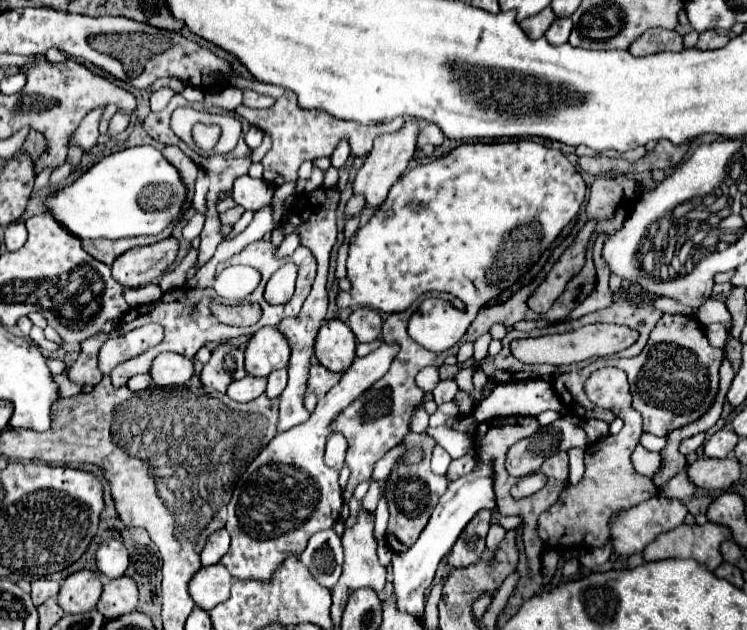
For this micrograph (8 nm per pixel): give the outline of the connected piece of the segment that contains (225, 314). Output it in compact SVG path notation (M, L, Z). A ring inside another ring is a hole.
M213 302L211 312L219 316L223 324L231 324L231 326L251 326L261 318L261 308L249 302L239 302L233 306L223 306L223 304Z

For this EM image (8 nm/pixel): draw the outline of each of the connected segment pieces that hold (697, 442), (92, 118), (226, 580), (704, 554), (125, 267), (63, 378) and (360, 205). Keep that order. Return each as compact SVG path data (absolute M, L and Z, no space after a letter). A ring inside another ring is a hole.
M697 434L697 436L693 436L693 438L685 438L685 440L681 442L681 446L679 446L679 452L681 452L681 454L691 454L691 452L695 452L695 450L703 444L703 440L705 440L705 434Z
M105 106L103 108L93 108L79 124L77 128L77 144L83 148L83 150L91 150L97 144L97 138L99 138L99 132L97 132L97 126L103 118L103 112L105 112Z
M221 564L201 568L189 582L189 594L203 610L211 610L219 602L225 602L229 598L229 590L231 574Z
M707 522L703 526L681 524L675 530L657 536L643 550L643 554L647 562L665 558L693 558L707 564L709 570L715 570L723 562L719 546L729 536L731 530L727 526L719 526L713 522Z
M167 238L151 246L141 246L141 248L131 248L125 254L121 254L111 270L113 278L121 286L143 286L157 278L161 272L149 272L149 270L161 270L161 266L171 266L179 250L179 240L177 238Z
M66 373L55 374L53 380L55 380L55 384L59 386L59 396L61 396L61 398L69 398L69 396L75 396L75 394L81 392L81 388L75 386L75 384L67 378Z
M354 194L346 204L345 217L349 219L356 214L361 213L365 206L365 198L362 194Z

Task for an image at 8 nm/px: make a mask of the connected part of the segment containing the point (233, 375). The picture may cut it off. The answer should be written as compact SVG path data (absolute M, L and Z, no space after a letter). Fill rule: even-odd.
M231 342L219 344L211 352L211 360L201 370L203 386L221 394L227 390L227 386L233 380L239 380L243 376L247 376L243 366L243 352Z

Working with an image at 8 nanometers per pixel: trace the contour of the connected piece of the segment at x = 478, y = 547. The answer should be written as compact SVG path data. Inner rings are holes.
M483 510L479 512L479 516L471 520L471 524L467 524L467 528L463 528L463 536L459 536L455 548L447 558L451 568L469 566L481 560L485 552L485 536L489 526L491 526L491 510Z

